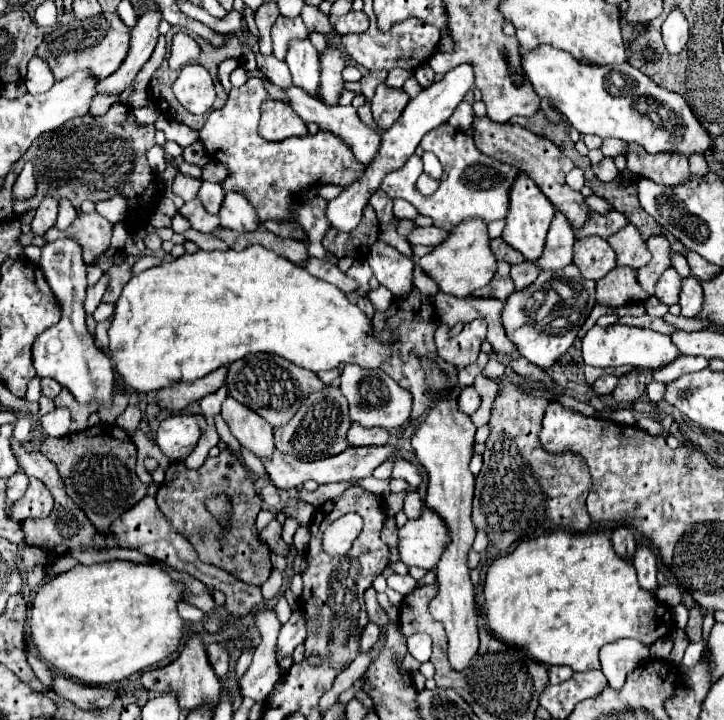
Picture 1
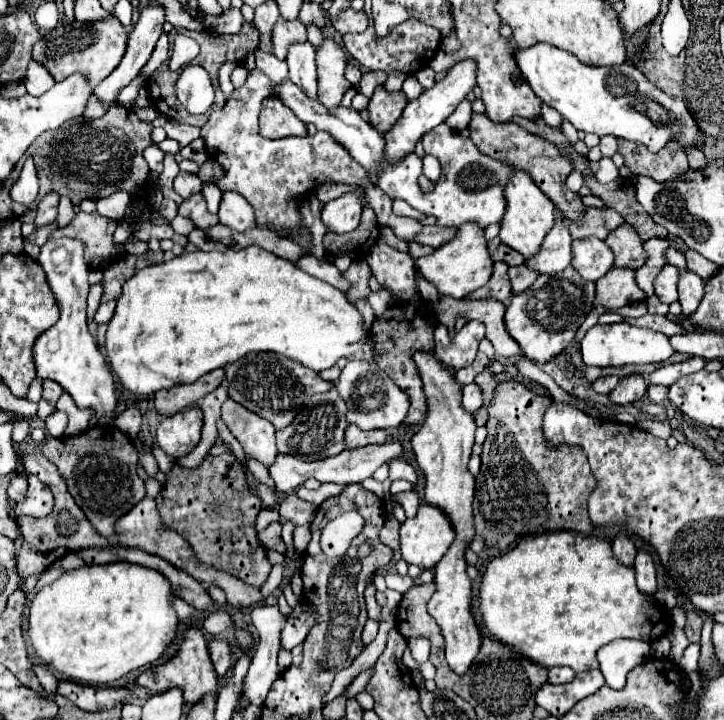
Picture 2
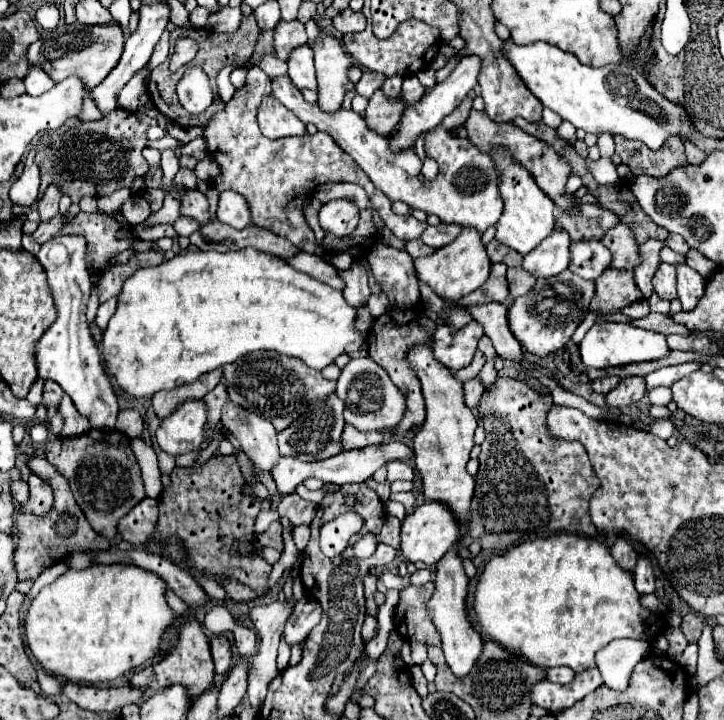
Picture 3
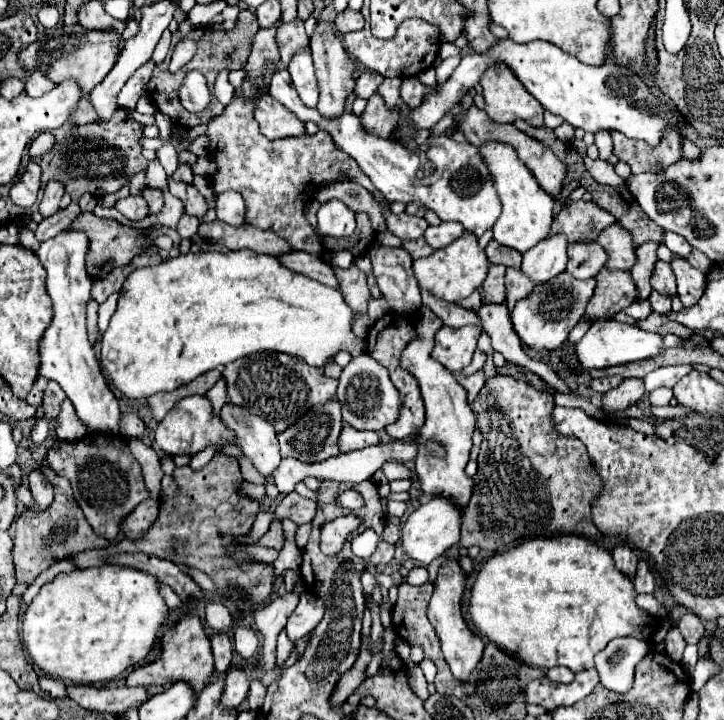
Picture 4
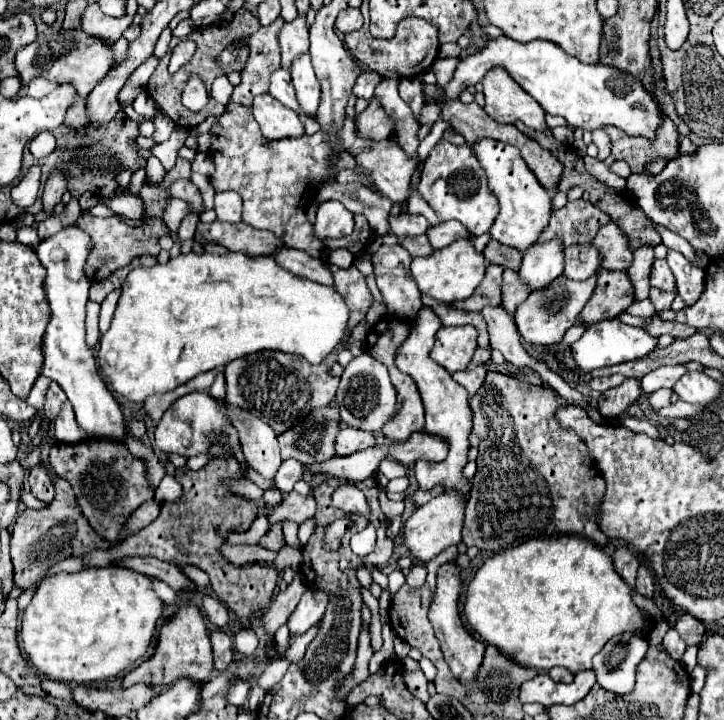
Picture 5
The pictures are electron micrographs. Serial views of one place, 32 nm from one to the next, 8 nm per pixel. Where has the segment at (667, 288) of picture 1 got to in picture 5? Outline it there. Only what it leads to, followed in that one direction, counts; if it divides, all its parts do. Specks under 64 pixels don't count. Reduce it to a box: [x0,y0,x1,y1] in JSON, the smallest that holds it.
[650,260,676,292]

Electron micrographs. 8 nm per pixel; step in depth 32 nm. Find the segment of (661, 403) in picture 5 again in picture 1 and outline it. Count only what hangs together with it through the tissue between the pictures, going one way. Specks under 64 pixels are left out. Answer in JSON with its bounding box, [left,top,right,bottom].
[646,380,664,402]

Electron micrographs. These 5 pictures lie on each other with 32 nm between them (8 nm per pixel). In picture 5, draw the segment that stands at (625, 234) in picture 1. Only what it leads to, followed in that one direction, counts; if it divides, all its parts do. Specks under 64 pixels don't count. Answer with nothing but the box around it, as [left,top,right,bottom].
[592,222,632,270]

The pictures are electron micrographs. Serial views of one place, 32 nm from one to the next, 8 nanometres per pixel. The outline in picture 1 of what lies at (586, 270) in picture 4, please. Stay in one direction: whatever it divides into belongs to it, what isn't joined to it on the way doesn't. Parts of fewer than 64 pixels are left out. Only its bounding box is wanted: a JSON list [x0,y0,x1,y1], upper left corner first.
[574,236,616,280]

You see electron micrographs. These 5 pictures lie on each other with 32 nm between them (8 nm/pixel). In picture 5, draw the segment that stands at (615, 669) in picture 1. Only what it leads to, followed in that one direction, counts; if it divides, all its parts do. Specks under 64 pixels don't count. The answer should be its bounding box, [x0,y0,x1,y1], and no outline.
[594,632,648,694]

